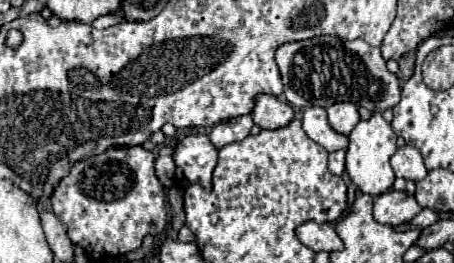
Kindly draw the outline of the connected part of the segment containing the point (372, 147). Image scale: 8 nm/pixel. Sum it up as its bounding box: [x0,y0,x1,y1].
[346,113,396,197]

